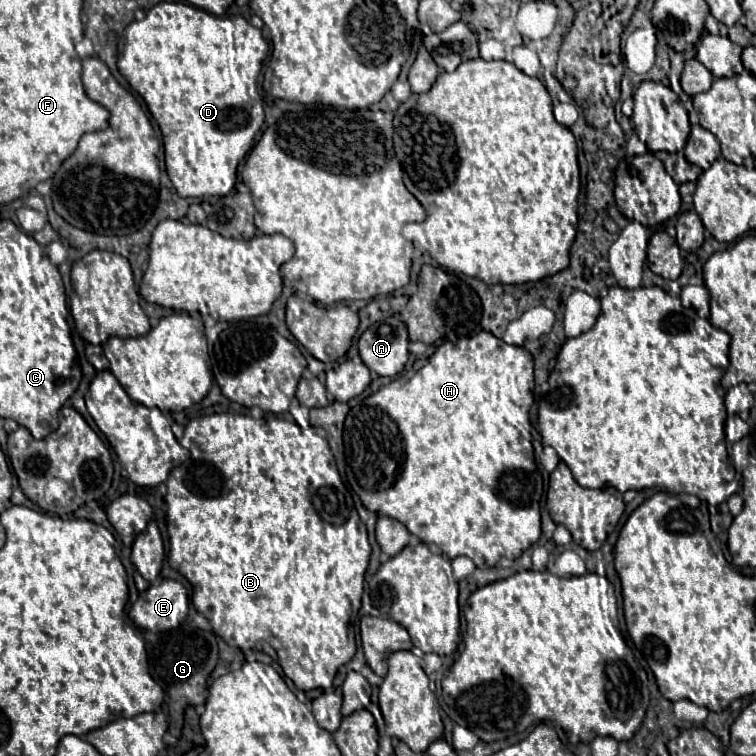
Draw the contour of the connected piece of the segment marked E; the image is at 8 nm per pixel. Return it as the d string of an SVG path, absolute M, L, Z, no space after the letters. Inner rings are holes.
M163 580L159 586L149 586L129 610L129 618L145 630L165 632L177 628L187 618L189 596L175 580Z

